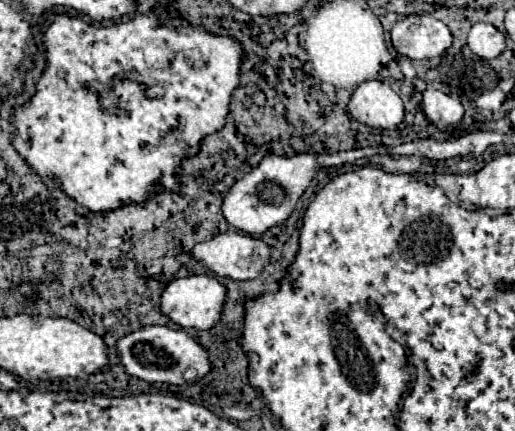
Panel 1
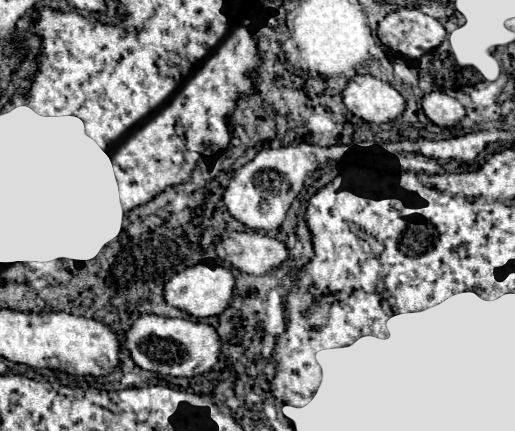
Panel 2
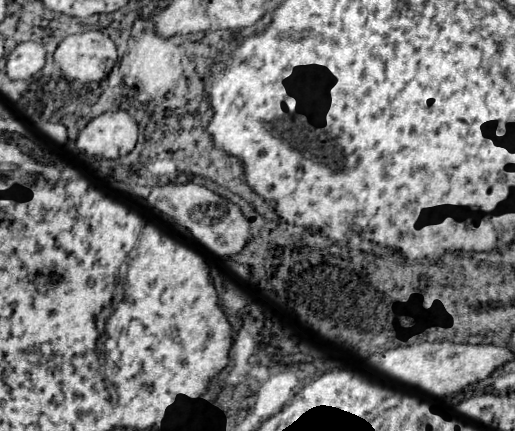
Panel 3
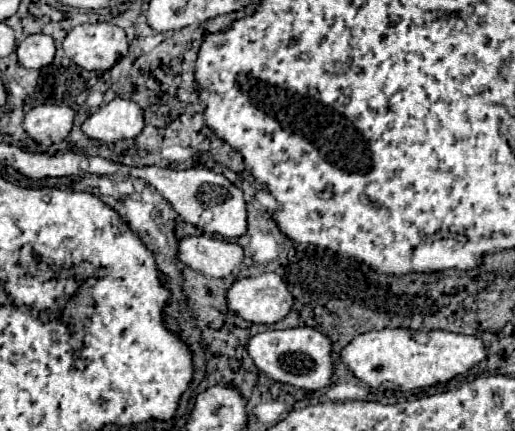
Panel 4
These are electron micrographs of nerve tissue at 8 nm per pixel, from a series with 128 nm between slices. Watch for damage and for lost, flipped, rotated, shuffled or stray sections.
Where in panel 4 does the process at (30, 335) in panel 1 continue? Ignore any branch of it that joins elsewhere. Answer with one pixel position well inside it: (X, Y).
(403, 360)

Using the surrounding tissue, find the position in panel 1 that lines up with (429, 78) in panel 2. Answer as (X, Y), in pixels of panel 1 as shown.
(436, 84)

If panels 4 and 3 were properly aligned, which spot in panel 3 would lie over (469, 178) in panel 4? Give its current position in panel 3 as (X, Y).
(462, 189)

